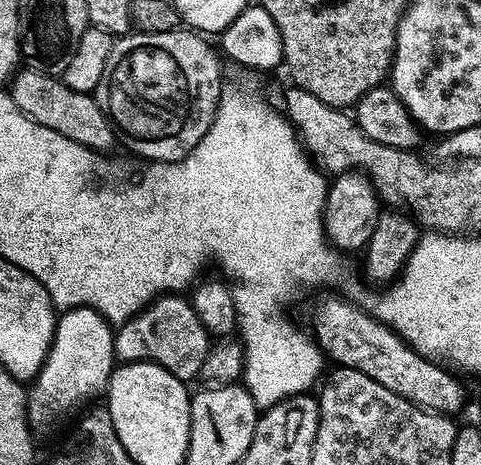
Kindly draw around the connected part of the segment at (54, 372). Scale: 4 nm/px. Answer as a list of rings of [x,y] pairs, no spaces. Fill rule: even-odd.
[[[93,308],[61,311],[48,358],[26,392],[29,429],[37,437],[48,436],[58,431],[72,415],[75,417],[81,410],[87,409],[91,400],[99,396],[101,399],[108,391],[116,363],[114,328],[103,314]]]

